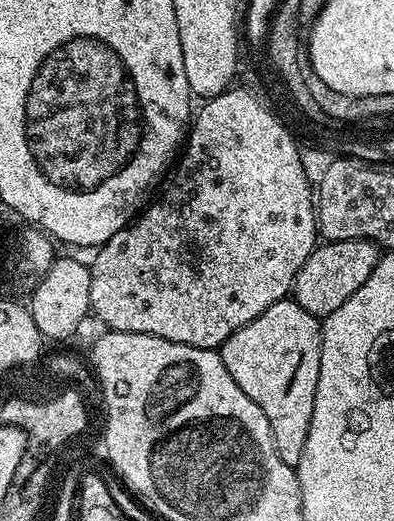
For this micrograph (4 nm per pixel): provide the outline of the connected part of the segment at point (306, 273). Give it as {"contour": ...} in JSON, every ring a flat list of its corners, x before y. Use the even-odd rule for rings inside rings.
{"contour":[[329,241,316,244,309,259,305,259,305,263,295,275,293,300,302,309,309,311,309,315,320,319,328,317,330,313,337,311,337,307,341,307,341,303,345,303,345,299,349,299,349,295,353,295,353,291,357,291,361,282,365,281,368,277,365,274,367,263,373,261,378,253,378,248,371,243,365,247,354,245,351,241],[355,263,365,263,365,265,357,269]]}

